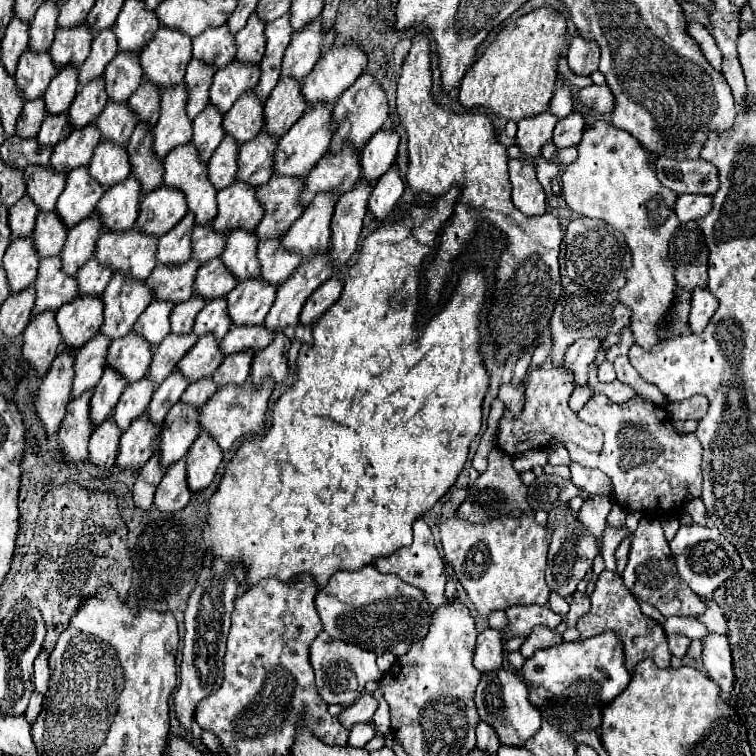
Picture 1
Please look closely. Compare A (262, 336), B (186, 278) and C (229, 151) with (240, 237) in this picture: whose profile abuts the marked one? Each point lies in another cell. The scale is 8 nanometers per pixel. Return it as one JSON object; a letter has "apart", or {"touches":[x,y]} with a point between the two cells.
{"A":"apart","B":"apart","C":"apart"}

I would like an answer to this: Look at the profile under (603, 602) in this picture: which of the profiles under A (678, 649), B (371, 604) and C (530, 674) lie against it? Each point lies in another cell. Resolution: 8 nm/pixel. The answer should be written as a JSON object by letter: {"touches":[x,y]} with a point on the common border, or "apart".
{"A":{"touches":[668,646]},"B":"apart","C":{"touches":[619,642]}}

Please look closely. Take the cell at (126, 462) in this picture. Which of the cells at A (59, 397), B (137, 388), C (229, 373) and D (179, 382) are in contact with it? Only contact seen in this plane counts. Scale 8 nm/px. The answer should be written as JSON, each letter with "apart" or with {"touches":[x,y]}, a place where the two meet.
{"A":"apart","B":{"touches":[132,422]},"C":"apart","D":{"touches":[151,421]}}

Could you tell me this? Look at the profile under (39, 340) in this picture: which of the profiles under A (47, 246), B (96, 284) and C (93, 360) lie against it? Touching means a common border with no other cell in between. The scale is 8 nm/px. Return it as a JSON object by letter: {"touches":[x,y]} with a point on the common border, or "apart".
{"A":"apart","B":"apart","C":"apart"}

